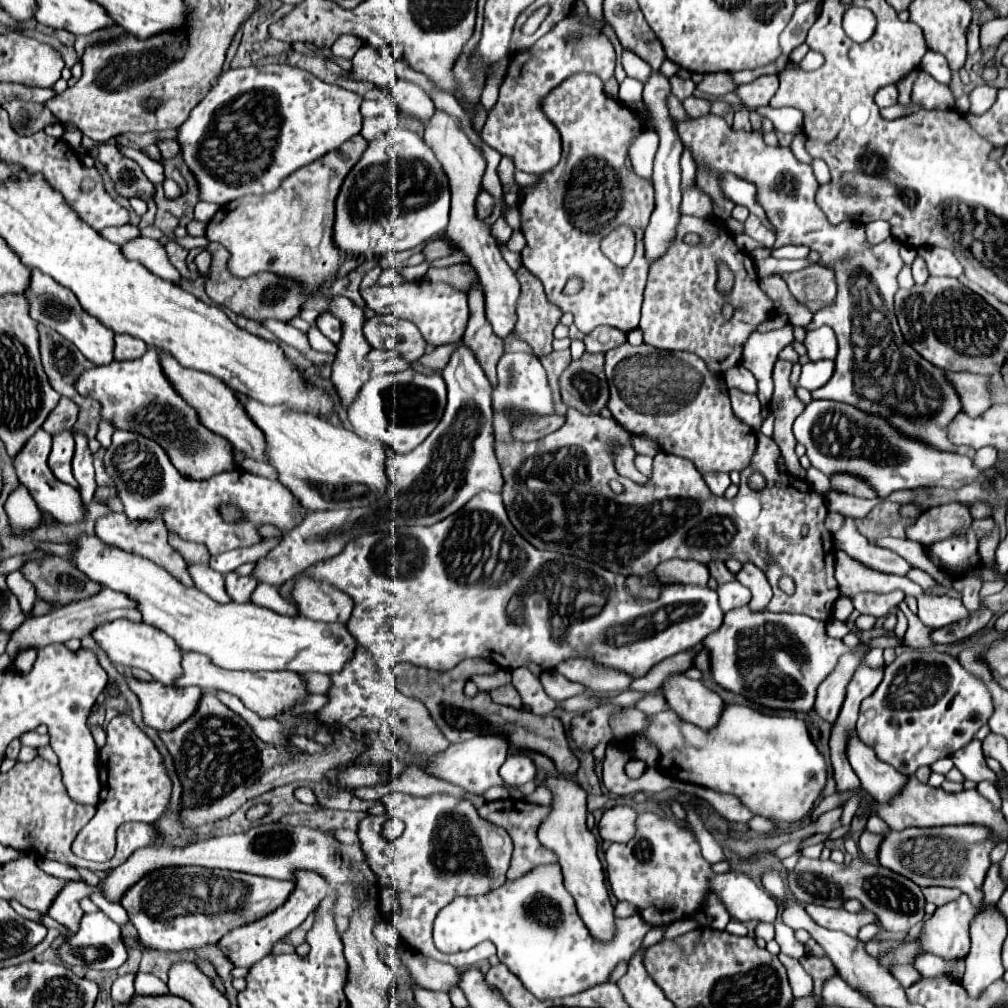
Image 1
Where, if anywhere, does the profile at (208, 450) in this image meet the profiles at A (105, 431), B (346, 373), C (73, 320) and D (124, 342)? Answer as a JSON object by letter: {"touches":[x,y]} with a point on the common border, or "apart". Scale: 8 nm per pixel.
{"A":{"touches":[110,421]},"B":"apart","C":{"touches":[103,363]},"D":{"touches":[132,359]}}

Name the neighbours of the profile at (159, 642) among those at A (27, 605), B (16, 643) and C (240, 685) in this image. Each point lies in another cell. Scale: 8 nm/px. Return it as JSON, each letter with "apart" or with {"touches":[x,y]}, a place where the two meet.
{"A":"apart","B":{"touches":[114,619]},"C":{"touches":[181,669]}}

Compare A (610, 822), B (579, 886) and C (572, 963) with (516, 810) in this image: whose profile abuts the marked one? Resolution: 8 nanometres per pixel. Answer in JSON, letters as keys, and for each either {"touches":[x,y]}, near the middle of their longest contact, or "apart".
{"A":"apart","B":{"touches":[540,842]},"C":{"touches":[531,869]}}

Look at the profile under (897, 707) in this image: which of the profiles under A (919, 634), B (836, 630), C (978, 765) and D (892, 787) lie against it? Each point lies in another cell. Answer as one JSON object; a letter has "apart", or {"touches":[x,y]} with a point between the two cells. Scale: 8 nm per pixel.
{"A":{"touches":[919,648]},"B":"apart","C":{"touches":[962,747]},"D":{"touches":[877,755]}}

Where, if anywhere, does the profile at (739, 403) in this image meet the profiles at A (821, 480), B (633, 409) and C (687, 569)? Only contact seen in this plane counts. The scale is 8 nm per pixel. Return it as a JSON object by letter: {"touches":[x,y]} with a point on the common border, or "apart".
{"A":"apart","B":{"touches":[736,415]},"C":"apart"}

